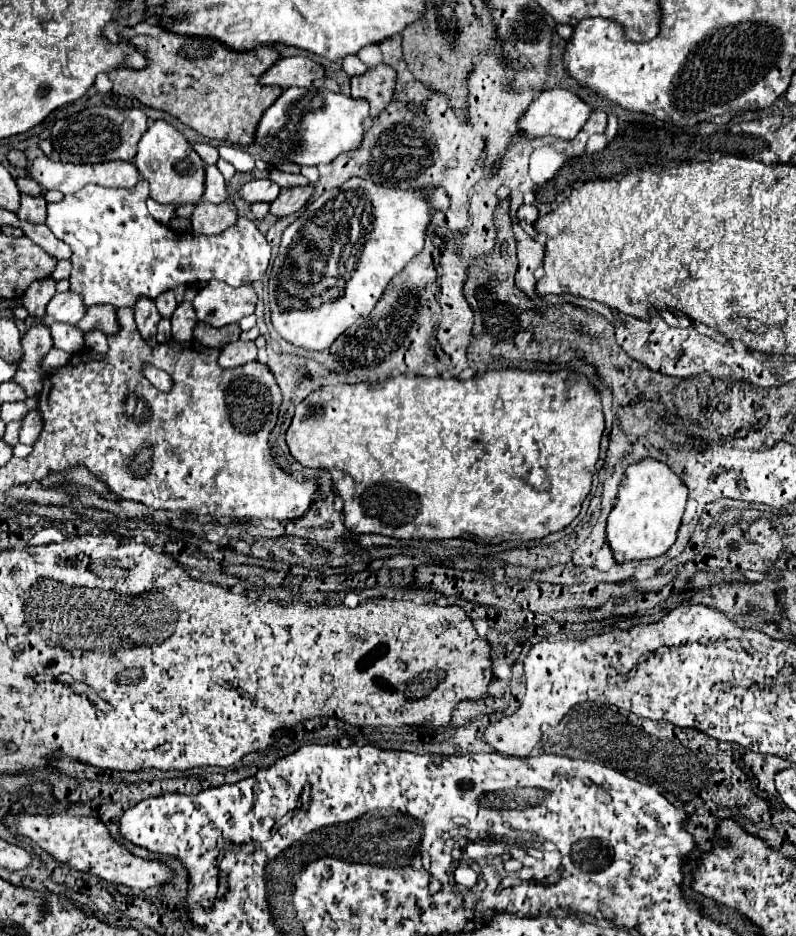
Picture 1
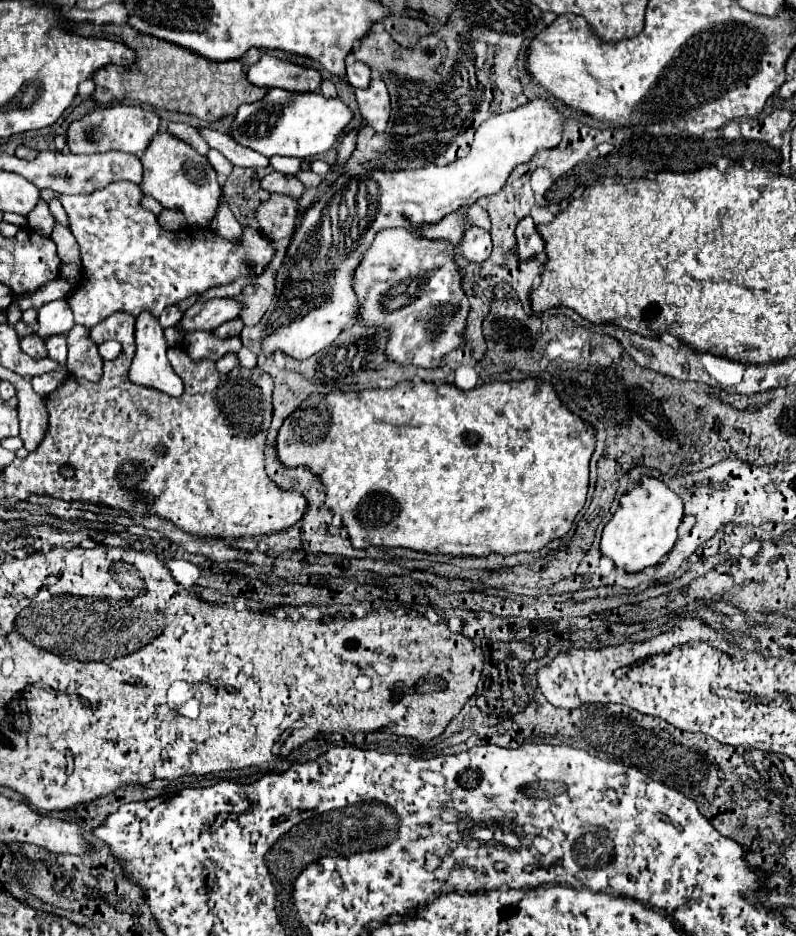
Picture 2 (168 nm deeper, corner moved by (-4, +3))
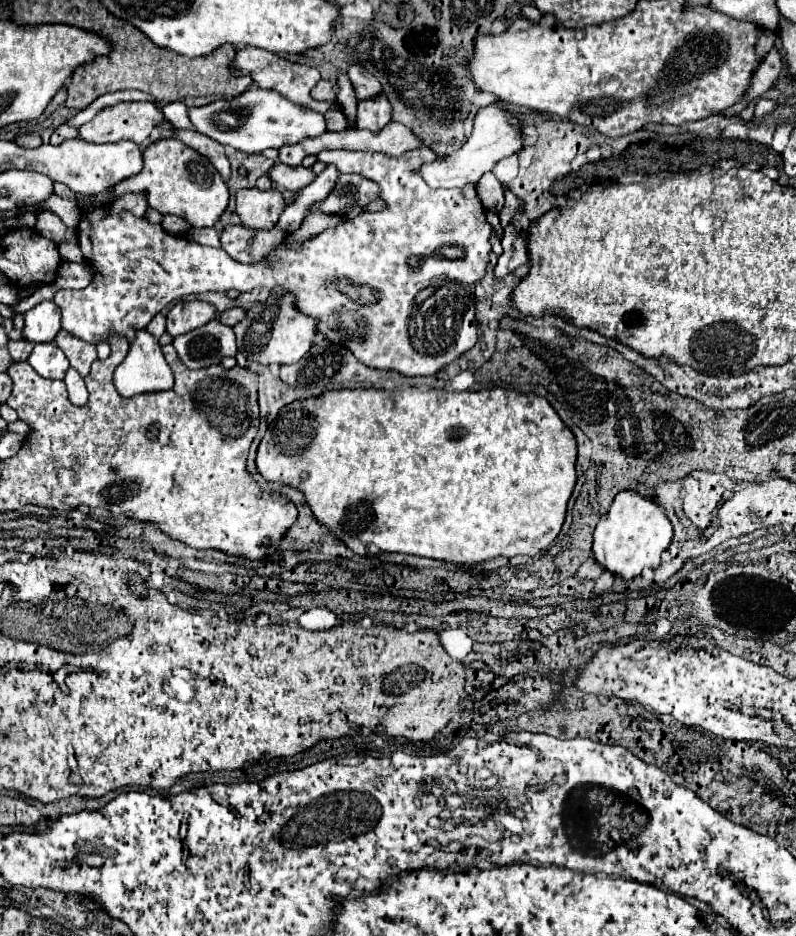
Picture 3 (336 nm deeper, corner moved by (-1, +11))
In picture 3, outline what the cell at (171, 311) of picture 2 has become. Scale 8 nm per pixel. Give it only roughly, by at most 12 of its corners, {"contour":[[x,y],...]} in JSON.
{"contour":[[154,315],[146,327],[160,337],[166,331],[166,317]]}

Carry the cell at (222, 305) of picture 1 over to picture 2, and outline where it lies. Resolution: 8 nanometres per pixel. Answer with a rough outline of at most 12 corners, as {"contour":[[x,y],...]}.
{"contour":[[209,299],[191,305],[181,329],[213,331],[237,317],[233,299]]}

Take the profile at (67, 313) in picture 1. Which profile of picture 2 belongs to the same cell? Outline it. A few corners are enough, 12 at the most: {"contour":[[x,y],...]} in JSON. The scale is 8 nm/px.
{"contour":[[65,299],[37,311],[37,335],[67,335],[73,325]]}

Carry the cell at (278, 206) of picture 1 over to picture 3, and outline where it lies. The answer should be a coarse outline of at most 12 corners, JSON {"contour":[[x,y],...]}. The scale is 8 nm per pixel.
{"contour":[[278,189],[236,193],[236,213],[250,229],[272,229],[286,199]]}

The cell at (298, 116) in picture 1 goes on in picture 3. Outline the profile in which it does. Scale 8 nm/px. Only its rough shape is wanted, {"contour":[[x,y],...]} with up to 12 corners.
{"contour":[[248,89],[188,109],[196,131],[244,153],[322,135],[322,113]]}

